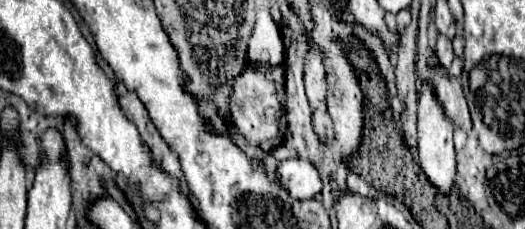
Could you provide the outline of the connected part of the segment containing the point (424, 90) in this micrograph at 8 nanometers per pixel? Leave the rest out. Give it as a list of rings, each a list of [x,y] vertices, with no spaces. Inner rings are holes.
[[[422,81],[418,87],[418,163],[426,177],[442,191],[448,193],[454,183],[456,161],[454,161],[454,145],[452,145],[454,125],[446,117],[442,105],[436,101],[434,89],[428,81]]]

